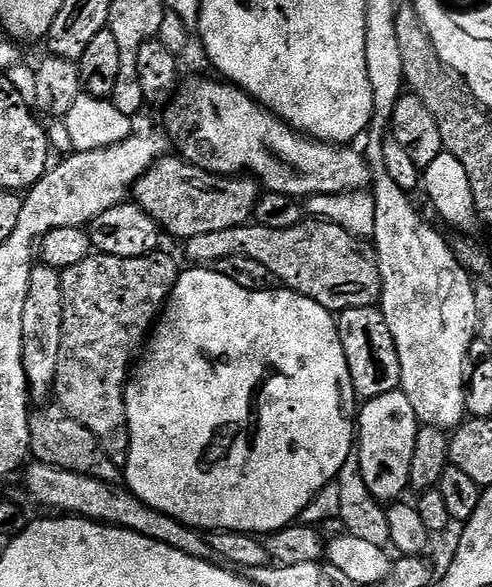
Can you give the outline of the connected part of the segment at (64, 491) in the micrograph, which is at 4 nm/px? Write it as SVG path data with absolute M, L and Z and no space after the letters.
M30 462L24 470L25 487L28 493L41 505L51 507L53 511L68 513L74 516L86 517L88 520L98 521L100 524L116 524L125 529L131 529L133 532L145 535L146 538L154 539L157 542L163 542L166 546L171 546L177 551L183 551L193 558L205 559L206 561L214 560L214 553L209 547L206 538L196 530L188 528L187 525L172 519L164 513L159 513L156 509L144 505L130 493L121 490L116 492L115 487L108 482L97 480L95 477L85 476L83 473L69 472L67 469L55 469L52 465L41 464L39 462Z

